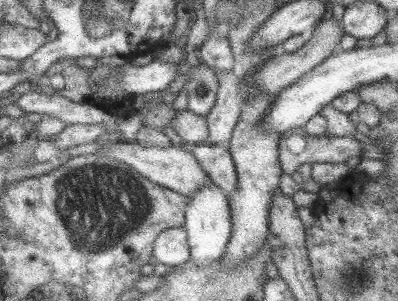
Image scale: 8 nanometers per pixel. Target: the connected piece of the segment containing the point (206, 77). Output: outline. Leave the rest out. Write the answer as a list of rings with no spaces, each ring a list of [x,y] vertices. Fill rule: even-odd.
[[[198,60],[198,65],[193,65],[186,76],[184,88],[188,91],[187,109],[206,116],[216,104],[218,92],[218,75],[206,63]]]

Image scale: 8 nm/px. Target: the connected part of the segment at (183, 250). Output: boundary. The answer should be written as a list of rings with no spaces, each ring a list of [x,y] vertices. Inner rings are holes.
[[[174,227],[163,230],[154,241],[153,255],[160,264],[178,267],[190,258],[190,245],[186,229]]]

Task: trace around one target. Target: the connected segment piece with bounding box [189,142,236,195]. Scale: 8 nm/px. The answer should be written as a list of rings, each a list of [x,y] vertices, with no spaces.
[[[207,142],[189,145],[189,149],[204,168],[208,178],[224,193],[228,195],[236,190],[236,167],[229,149],[209,145]]]

